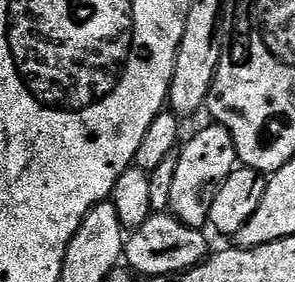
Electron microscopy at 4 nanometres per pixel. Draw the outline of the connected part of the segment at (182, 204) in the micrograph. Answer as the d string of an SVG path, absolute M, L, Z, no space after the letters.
M210 123L207 129L200 130L186 146L183 144L177 150L177 155L169 212L179 217L188 227L202 229L209 222L212 199L216 199L216 191L220 191L224 179L228 179L228 175L239 164L232 135L228 135L223 125Z

